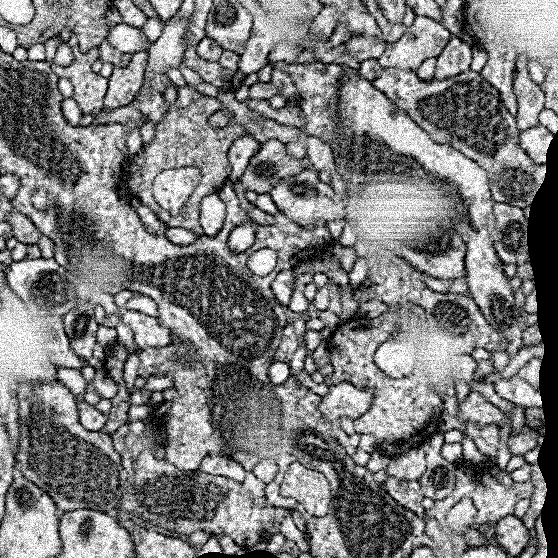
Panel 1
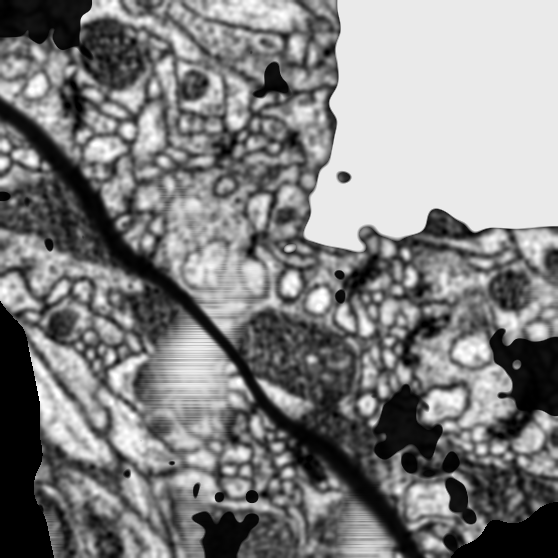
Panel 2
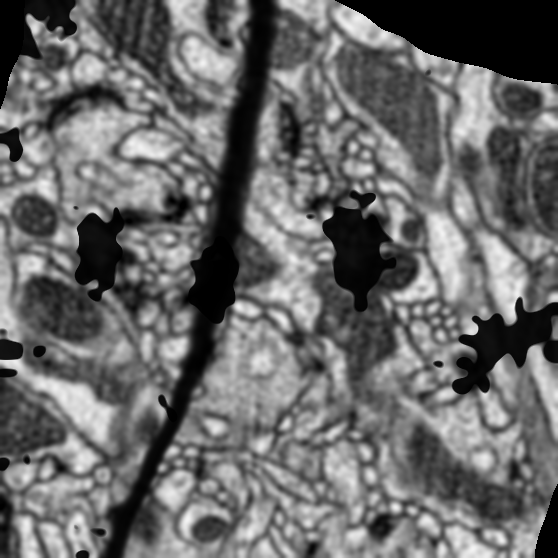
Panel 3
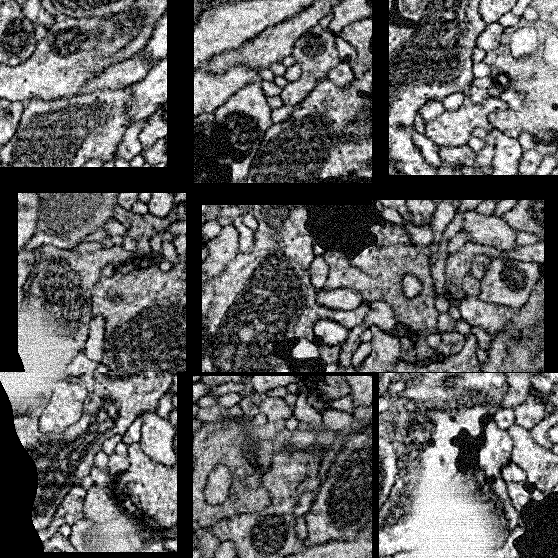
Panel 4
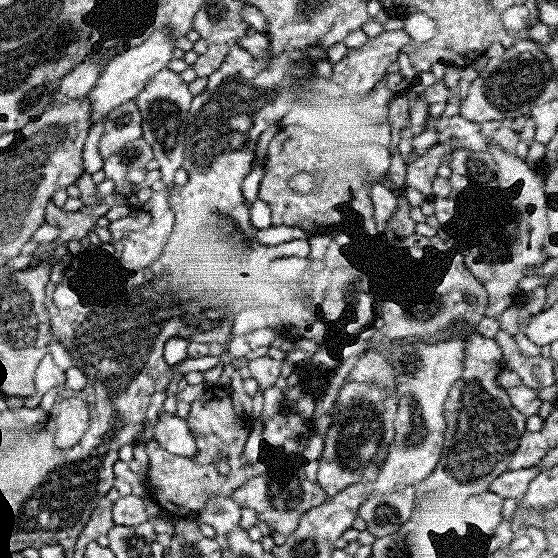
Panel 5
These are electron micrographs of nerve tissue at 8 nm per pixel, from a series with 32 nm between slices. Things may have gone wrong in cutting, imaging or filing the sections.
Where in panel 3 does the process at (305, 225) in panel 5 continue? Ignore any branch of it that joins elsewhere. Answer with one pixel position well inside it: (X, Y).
(248, 404)

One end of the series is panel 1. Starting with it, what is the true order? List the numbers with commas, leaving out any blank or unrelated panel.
1, 2, 4, 3, 5

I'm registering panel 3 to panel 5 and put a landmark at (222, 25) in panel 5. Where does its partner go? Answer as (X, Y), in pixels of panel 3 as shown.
(450, 364)

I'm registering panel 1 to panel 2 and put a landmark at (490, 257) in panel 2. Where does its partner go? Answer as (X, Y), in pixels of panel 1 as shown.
(440, 281)

